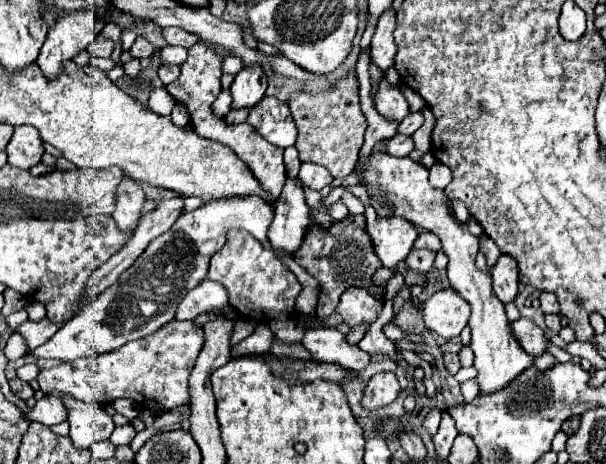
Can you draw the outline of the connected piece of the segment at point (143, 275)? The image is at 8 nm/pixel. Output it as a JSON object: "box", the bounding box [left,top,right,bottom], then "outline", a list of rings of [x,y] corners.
{"box":[33,195,275,361],"outline":[[[259,195],[243,197],[223,197],[203,203],[199,209],[183,213],[175,225],[153,239],[147,249],[137,257],[137,261],[119,277],[119,281],[107,287],[97,299],[93,299],[79,315],[75,315],[67,325],[33,351],[38,358],[75,361],[81,357],[93,357],[113,351],[133,339],[141,339],[155,329],[163,327],[175,317],[179,301],[207,277],[209,261],[225,245],[225,235],[229,229],[245,229],[263,245],[265,235],[273,221],[275,207],[271,207]]]}

